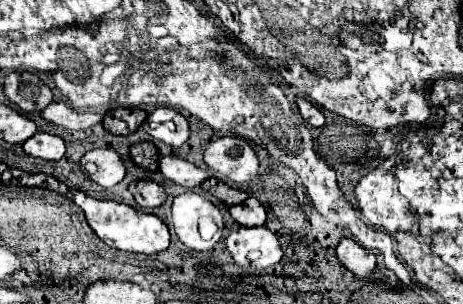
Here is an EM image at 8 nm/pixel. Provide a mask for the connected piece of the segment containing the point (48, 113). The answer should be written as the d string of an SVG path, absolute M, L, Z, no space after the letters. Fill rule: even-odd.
M51 102L41 112L41 116L47 122L63 126L67 130L85 130L85 128L91 128L91 126L95 126L95 124L101 122L99 114L95 114L95 112L77 112L77 110L69 108L63 102Z

